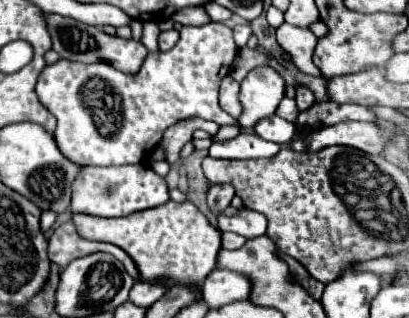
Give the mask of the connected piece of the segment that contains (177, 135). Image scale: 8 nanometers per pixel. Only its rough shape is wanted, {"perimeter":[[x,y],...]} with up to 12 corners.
{"perimeter":[[196,117],[178,121],[164,133],[160,147],[168,163],[180,159],[180,149],[194,129],[214,137],[220,127]]}

